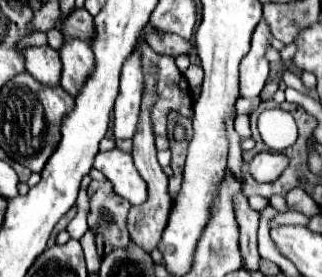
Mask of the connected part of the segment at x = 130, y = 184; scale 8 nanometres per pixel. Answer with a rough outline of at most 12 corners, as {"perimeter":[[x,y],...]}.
{"perimeter":[[99,152],[93,166],[131,204],[147,200],[147,184],[129,152]]}

